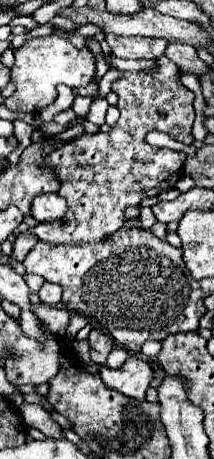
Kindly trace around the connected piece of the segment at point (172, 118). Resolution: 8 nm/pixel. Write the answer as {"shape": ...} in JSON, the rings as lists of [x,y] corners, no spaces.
{"shape":[[[164,55],[158,59],[158,73],[130,73],[126,71],[122,79],[118,79],[112,85],[112,91],[118,95],[118,109],[120,119],[110,127],[110,131],[100,131],[94,135],[80,135],[72,141],[66,141],[62,147],[54,149],[50,155],[44,157],[44,169],[52,169],[60,181],[60,191],[68,201],[68,213],[64,219],[54,223],[40,223],[34,227],[34,235],[50,245],[74,245],[74,243],[92,243],[92,241],[104,241],[112,237],[116,231],[126,227],[126,209],[138,207],[144,197],[158,197],[164,191],[170,191],[176,187],[178,179],[182,177],[182,165],[186,161],[186,153],[164,149],[164,147],[152,147],[146,143],[148,131],[162,131],[168,133],[172,139],[182,141],[186,145],[194,143],[192,137],[192,123],[194,123],[194,93],[188,91],[180,77],[178,67],[166,59]]]}

